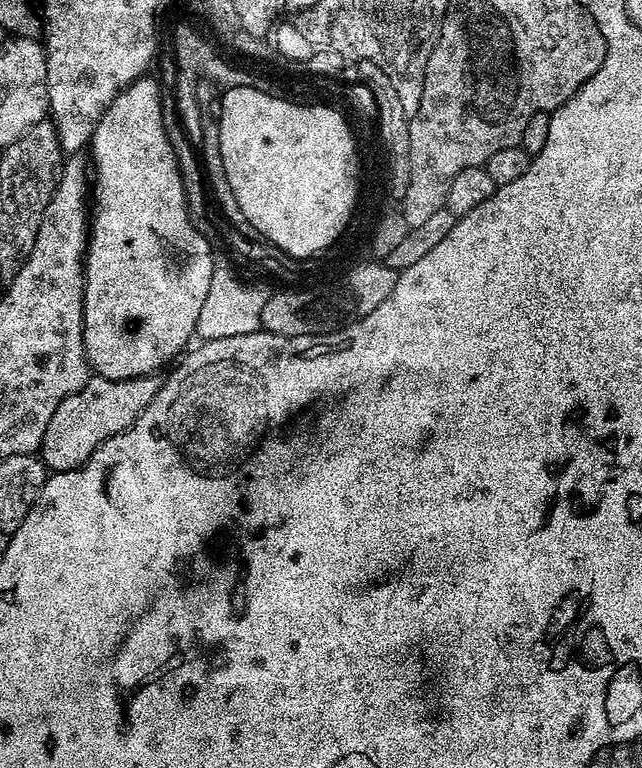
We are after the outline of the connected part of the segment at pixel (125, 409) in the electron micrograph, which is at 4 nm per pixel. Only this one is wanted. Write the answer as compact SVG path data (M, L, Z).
M156 374L129 380L111 380L105 376L89 375L81 388L58 402L58 410L54 410L50 422L46 425L46 434L42 434L38 449L45 469L52 472L69 472L81 468L94 454L94 450L102 446L102 442L131 428L142 410L150 406L161 383L161 377Z

